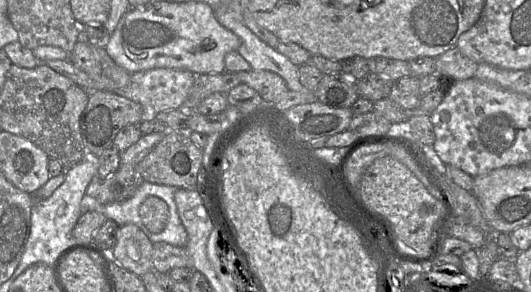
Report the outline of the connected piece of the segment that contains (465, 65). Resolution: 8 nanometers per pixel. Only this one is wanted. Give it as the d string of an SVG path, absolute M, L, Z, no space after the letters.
M457 47L449 49L435 59L437 74L451 81L474 77L478 67L478 63L463 55Z

